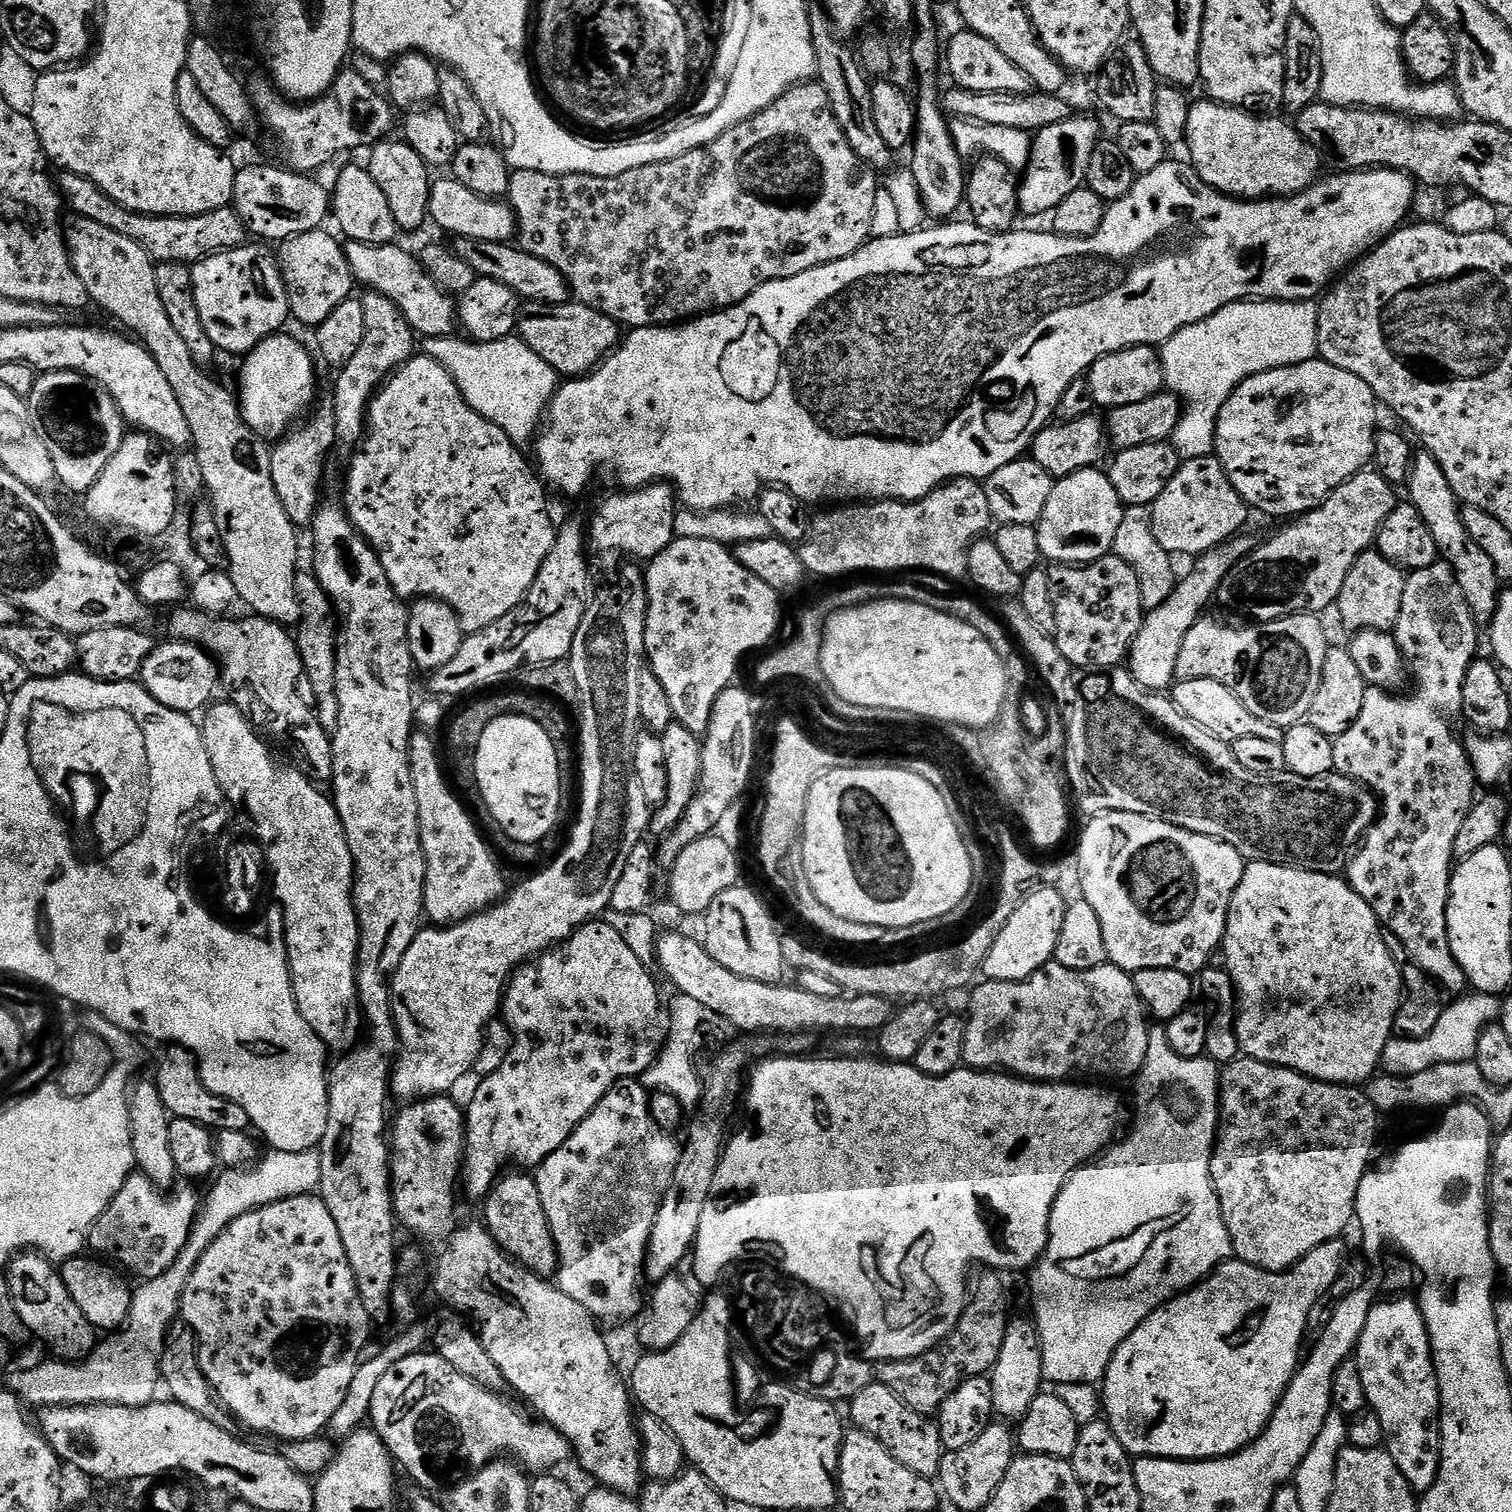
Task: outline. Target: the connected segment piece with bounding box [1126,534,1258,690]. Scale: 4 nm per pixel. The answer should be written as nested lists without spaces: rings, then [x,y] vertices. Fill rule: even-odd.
[[[1237,534],[1224,544],[1211,548],[1204,555],[1195,557],[1193,564],[1196,565],[1193,566],[1192,573],[1185,580],[1183,577],[1177,583],[1176,588],[1162,606],[1145,615],[1126,661],[1126,668],[1132,671],[1131,679],[1137,680],[1143,688],[1171,689],[1176,680],[1178,650],[1182,650],[1182,641],[1186,638],[1190,626],[1194,626],[1194,622],[1205,615],[1204,607],[1210,602],[1213,603],[1216,591],[1226,578],[1226,574],[1230,574],[1230,570],[1234,570],[1238,562],[1249,559],[1252,551],[1258,547],[1258,540],[1244,535]]]

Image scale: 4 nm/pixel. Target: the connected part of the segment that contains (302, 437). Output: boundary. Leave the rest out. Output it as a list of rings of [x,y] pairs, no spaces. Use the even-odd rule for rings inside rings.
[[[331,399],[322,400],[315,405],[311,413],[313,416],[308,421],[305,419],[299,426],[293,427],[270,452],[272,458],[270,474],[274,478],[274,490],[278,490],[278,498],[282,498],[282,506],[286,514],[297,526],[311,525],[316,519],[317,511],[322,504],[320,483],[324,480],[324,459],[327,458],[328,451],[338,444],[336,411]]]

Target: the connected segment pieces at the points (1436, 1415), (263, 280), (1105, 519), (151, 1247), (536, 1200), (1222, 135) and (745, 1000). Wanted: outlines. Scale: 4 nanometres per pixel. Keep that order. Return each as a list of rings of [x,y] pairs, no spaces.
[[[1384,1298],[1372,1305],[1370,1314],[1366,1318],[1366,1330],[1362,1330],[1362,1338],[1358,1342],[1354,1353],[1354,1367],[1362,1378],[1362,1386],[1364,1387],[1364,1399],[1367,1407],[1371,1409],[1374,1415],[1382,1422],[1382,1430],[1384,1431],[1386,1440],[1386,1451],[1392,1455],[1394,1462],[1398,1466],[1398,1470],[1402,1470],[1402,1474],[1406,1478],[1406,1482],[1410,1482],[1413,1492],[1423,1494],[1427,1492],[1430,1486],[1434,1486],[1437,1474],[1440,1473],[1440,1383],[1436,1377],[1436,1366],[1432,1359],[1432,1343],[1428,1337],[1428,1326],[1424,1321],[1424,1315],[1420,1309],[1419,1303],[1415,1299],[1404,1300],[1408,1298]]]
[[[221,254],[208,256],[191,265],[194,302],[197,303],[201,324],[210,343],[221,353],[233,352],[237,358],[256,349],[267,336],[277,335],[284,323],[289,323],[288,288],[284,284],[284,273],[277,257],[240,256],[244,254]]]
[[[1099,467],[1059,477],[1050,490],[1050,498],[1046,498],[1046,510],[1035,523],[1041,557],[1052,564],[1079,566],[1098,562],[1098,558],[1113,551],[1125,509],[1114,482]]]
[[[133,1174],[92,1227],[87,1247],[93,1248],[97,1257],[111,1262],[117,1269],[133,1272],[140,1276],[141,1281],[153,1280],[166,1274],[166,1270],[174,1266],[178,1254],[182,1254],[200,1213],[201,1203],[201,1193],[192,1188],[180,1186],[169,1194],[157,1188],[150,1178]]]
[[[524,1170],[512,1171],[501,1175],[483,1201],[482,1223],[494,1238],[494,1242],[498,1242],[500,1249],[507,1252],[517,1264],[527,1268],[535,1276],[555,1277],[560,1259],[556,1253],[550,1222],[546,1222],[546,1209],[542,1206],[542,1197],[538,1194],[535,1175]]]
[[[1207,98],[1195,101],[1186,122],[1186,149],[1192,155],[1190,163],[1202,182],[1209,184],[1215,192],[1223,192],[1225,196],[1242,200],[1287,198],[1311,188],[1321,175],[1321,153],[1300,135],[1299,127],[1295,123],[1287,124],[1284,120],[1272,119],[1276,118],[1253,114],[1243,108],[1234,108],[1231,104],[1218,104]]]
[[[671,930],[659,937],[656,942],[655,959],[660,962],[660,968],[672,979],[675,990],[681,996],[689,996],[702,1002],[704,1006],[720,1016],[725,1025],[733,1024],[740,1032],[840,1032],[839,1034],[879,1033],[880,1029],[890,1022],[894,1014],[893,1001],[887,996],[857,996],[842,995],[838,998],[822,998],[817,994],[799,986],[787,988],[787,983],[767,984],[752,981],[750,978],[739,977],[721,963],[716,962],[707,952],[705,945],[691,941],[677,930]]]

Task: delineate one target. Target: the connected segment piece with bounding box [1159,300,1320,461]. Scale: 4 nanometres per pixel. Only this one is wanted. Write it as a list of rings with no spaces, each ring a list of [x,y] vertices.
[[[1245,300],[1227,304],[1210,318],[1178,330],[1159,349],[1167,387],[1182,401],[1180,421],[1171,438],[1171,445],[1181,461],[1211,456],[1216,451],[1216,423],[1222,406],[1246,378],[1271,368],[1285,368],[1317,359],[1319,307],[1311,300]]]

